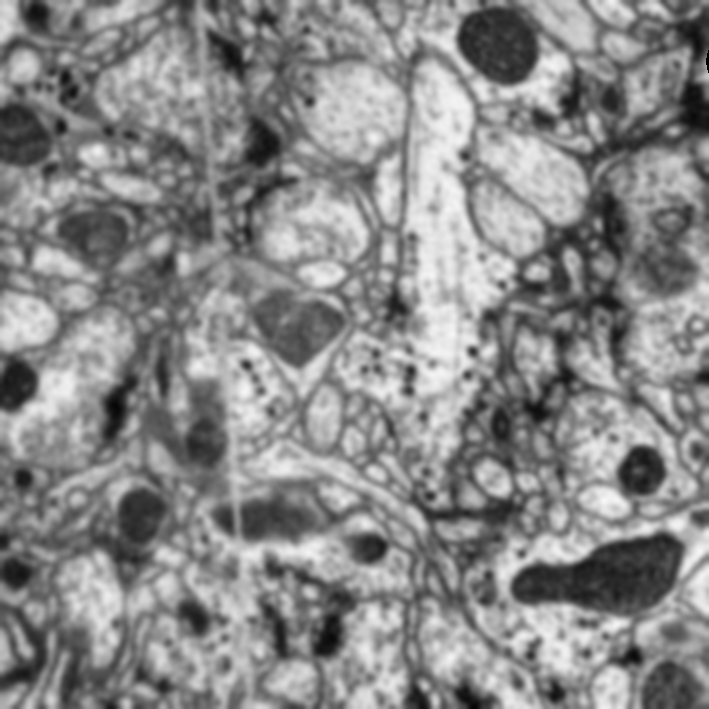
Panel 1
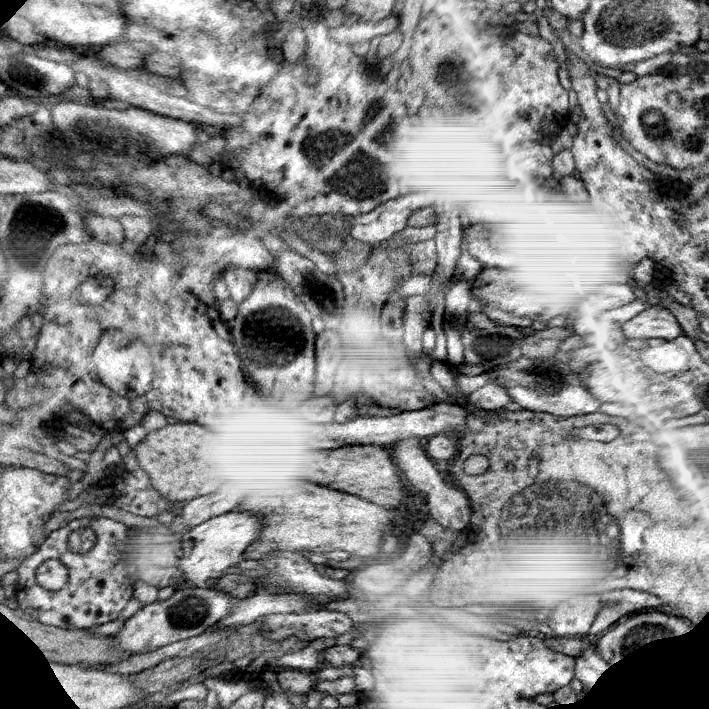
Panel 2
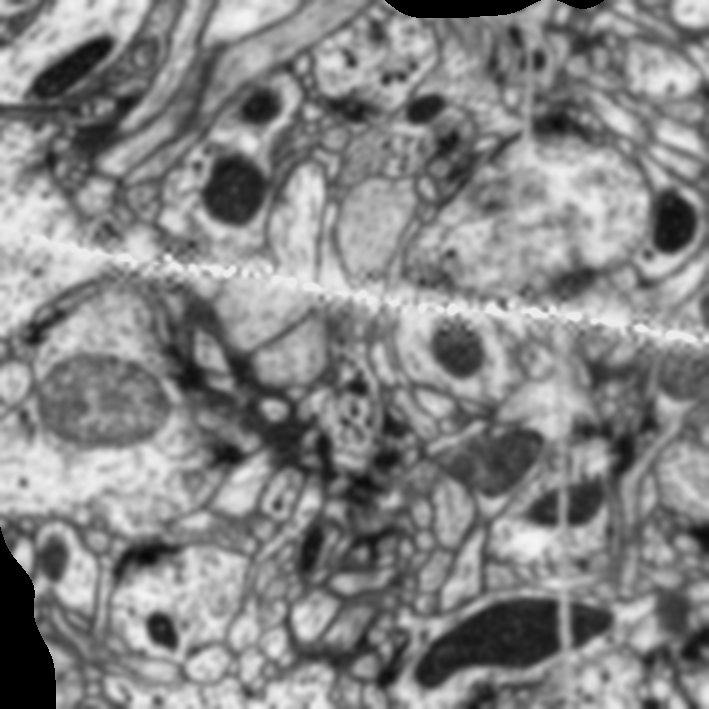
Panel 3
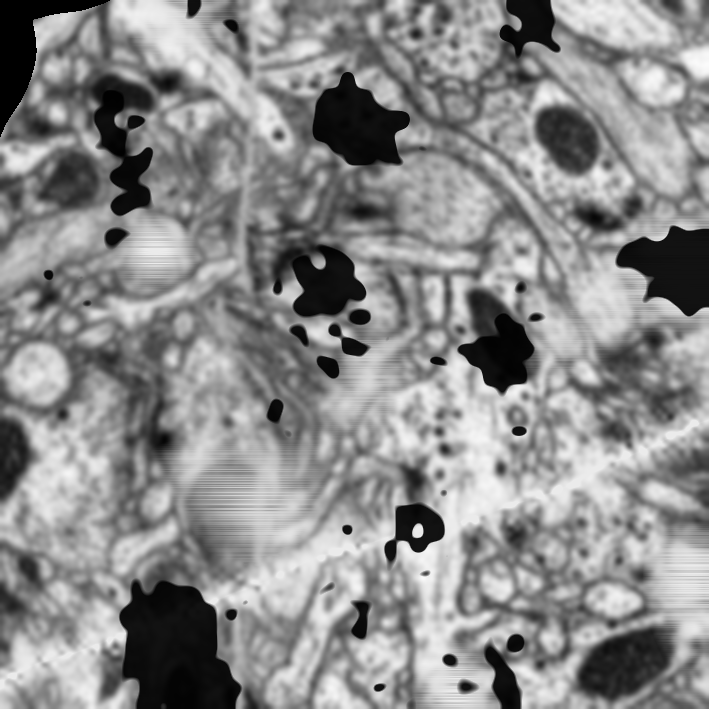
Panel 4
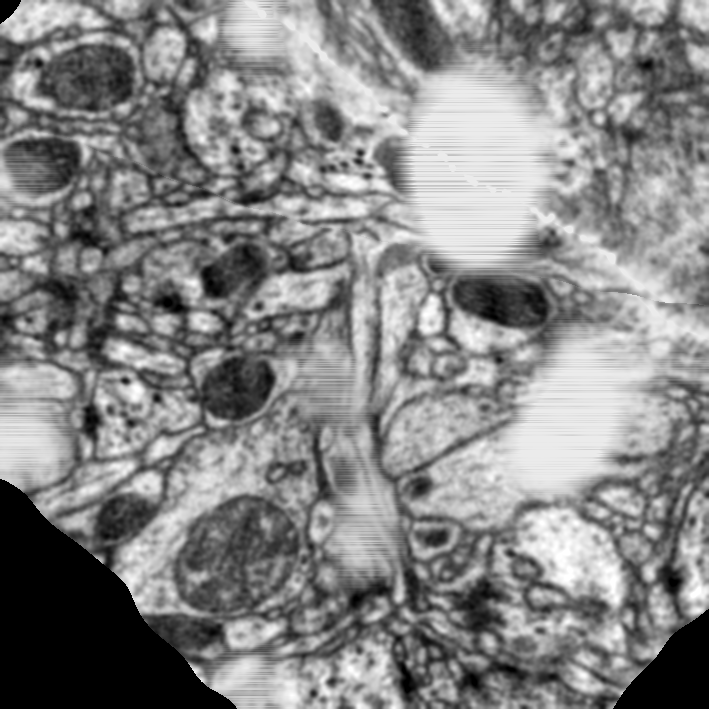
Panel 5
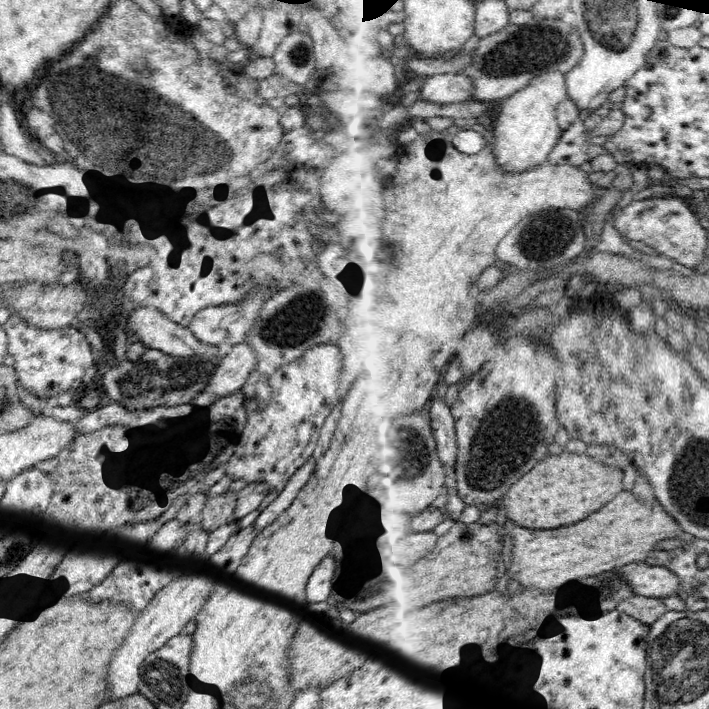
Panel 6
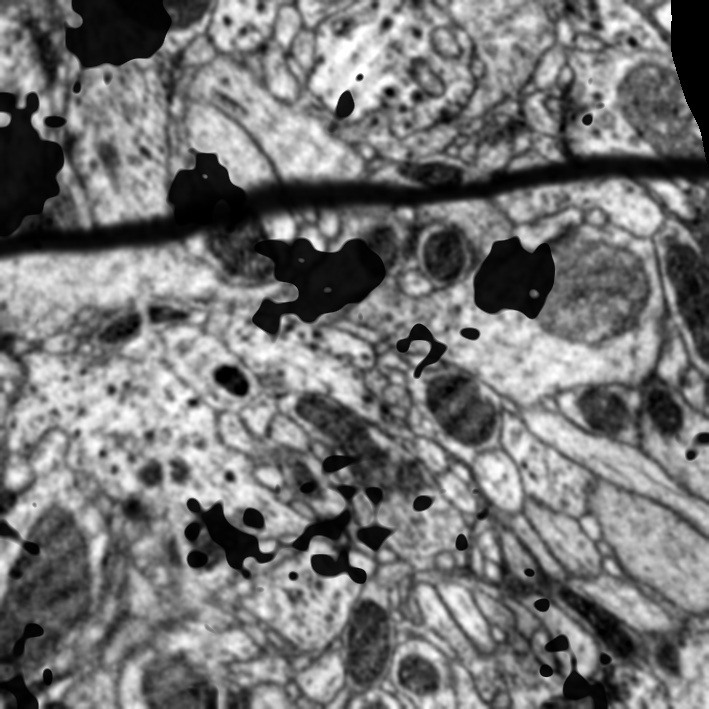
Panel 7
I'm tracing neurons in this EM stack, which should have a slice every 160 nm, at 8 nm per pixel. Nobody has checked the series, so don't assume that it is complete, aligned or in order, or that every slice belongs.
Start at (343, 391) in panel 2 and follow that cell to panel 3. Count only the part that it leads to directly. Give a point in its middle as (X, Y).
(422, 424)

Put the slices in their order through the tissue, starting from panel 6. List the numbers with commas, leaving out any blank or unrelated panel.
6, 7, 5, 2, 3, 1, 4

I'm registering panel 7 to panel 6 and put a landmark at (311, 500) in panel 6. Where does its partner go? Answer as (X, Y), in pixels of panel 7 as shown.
(343, 314)

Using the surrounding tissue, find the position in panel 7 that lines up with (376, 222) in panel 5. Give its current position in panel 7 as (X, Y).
(273, 417)

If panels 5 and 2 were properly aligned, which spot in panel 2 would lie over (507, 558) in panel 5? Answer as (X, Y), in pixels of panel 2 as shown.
(250, 569)

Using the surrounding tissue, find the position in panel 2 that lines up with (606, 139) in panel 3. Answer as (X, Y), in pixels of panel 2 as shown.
(29, 312)

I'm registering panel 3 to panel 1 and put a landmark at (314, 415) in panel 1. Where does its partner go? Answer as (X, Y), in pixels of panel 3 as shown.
(476, 543)

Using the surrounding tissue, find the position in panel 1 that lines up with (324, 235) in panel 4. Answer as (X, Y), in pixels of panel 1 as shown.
(284, 171)

